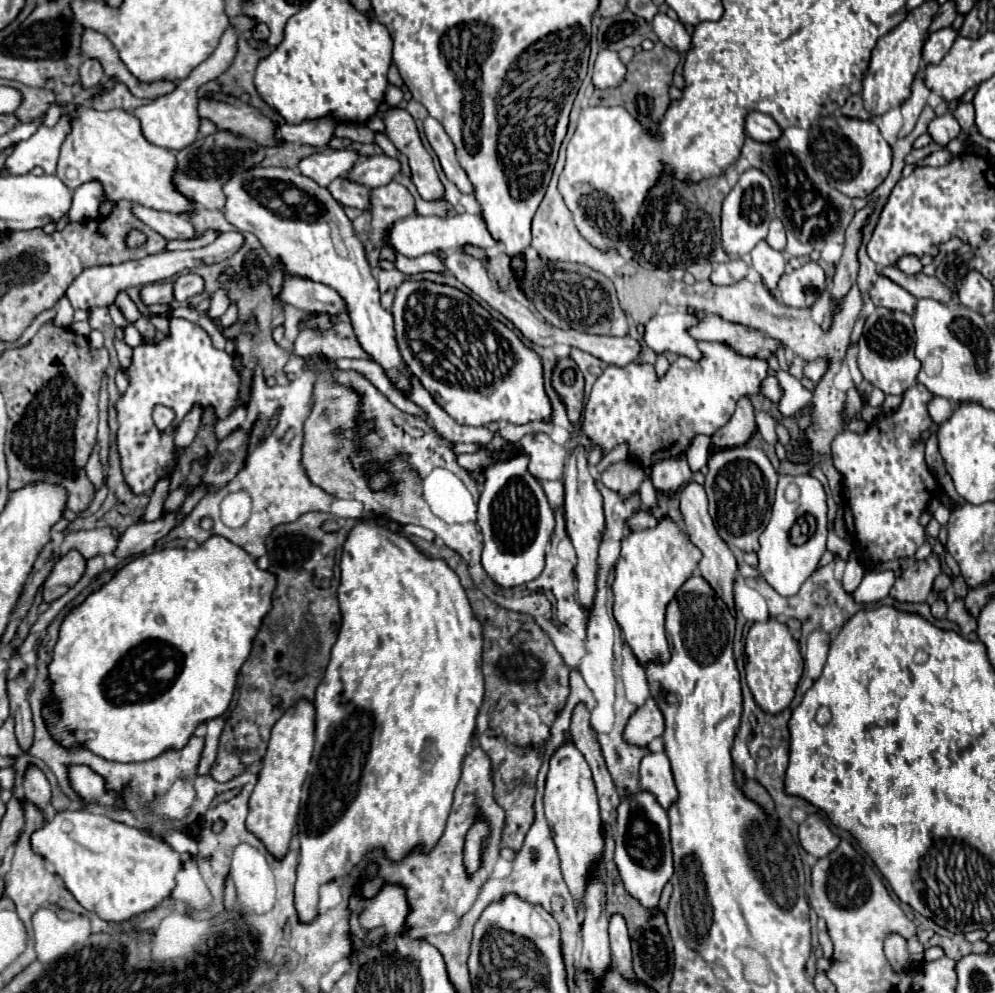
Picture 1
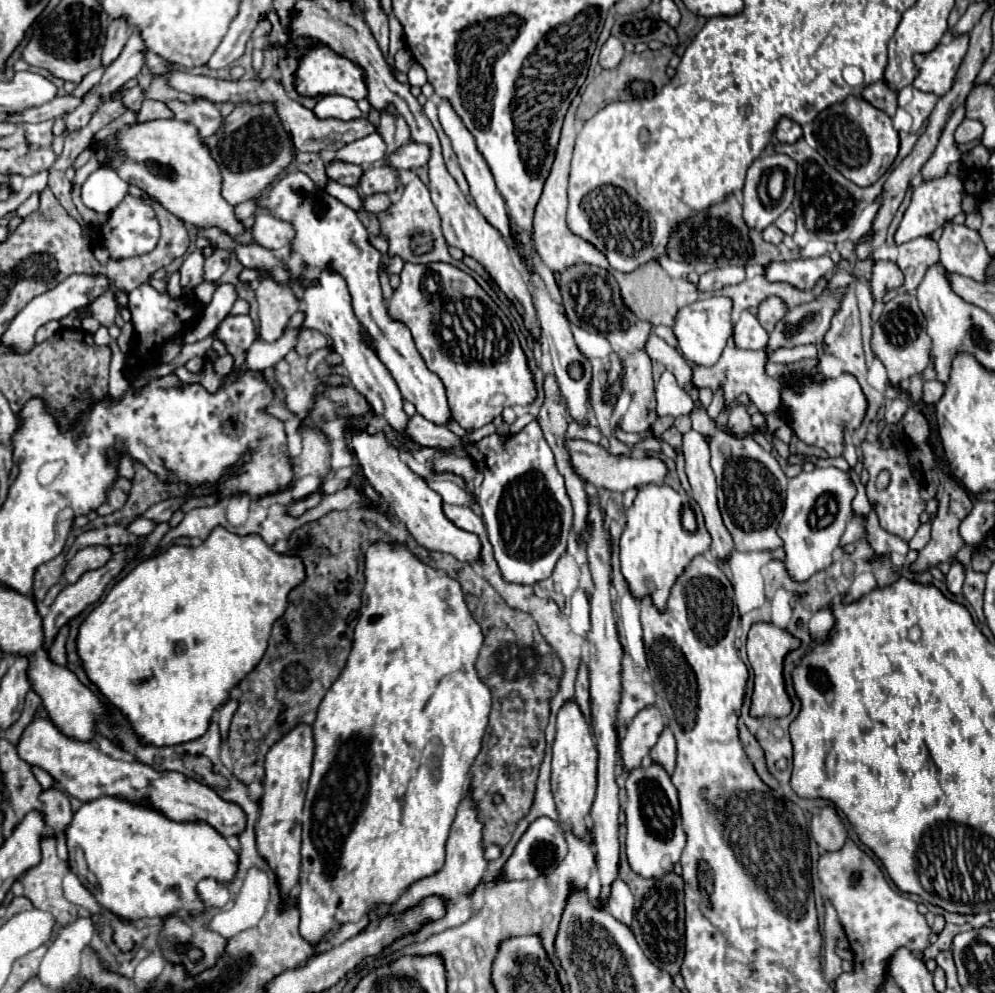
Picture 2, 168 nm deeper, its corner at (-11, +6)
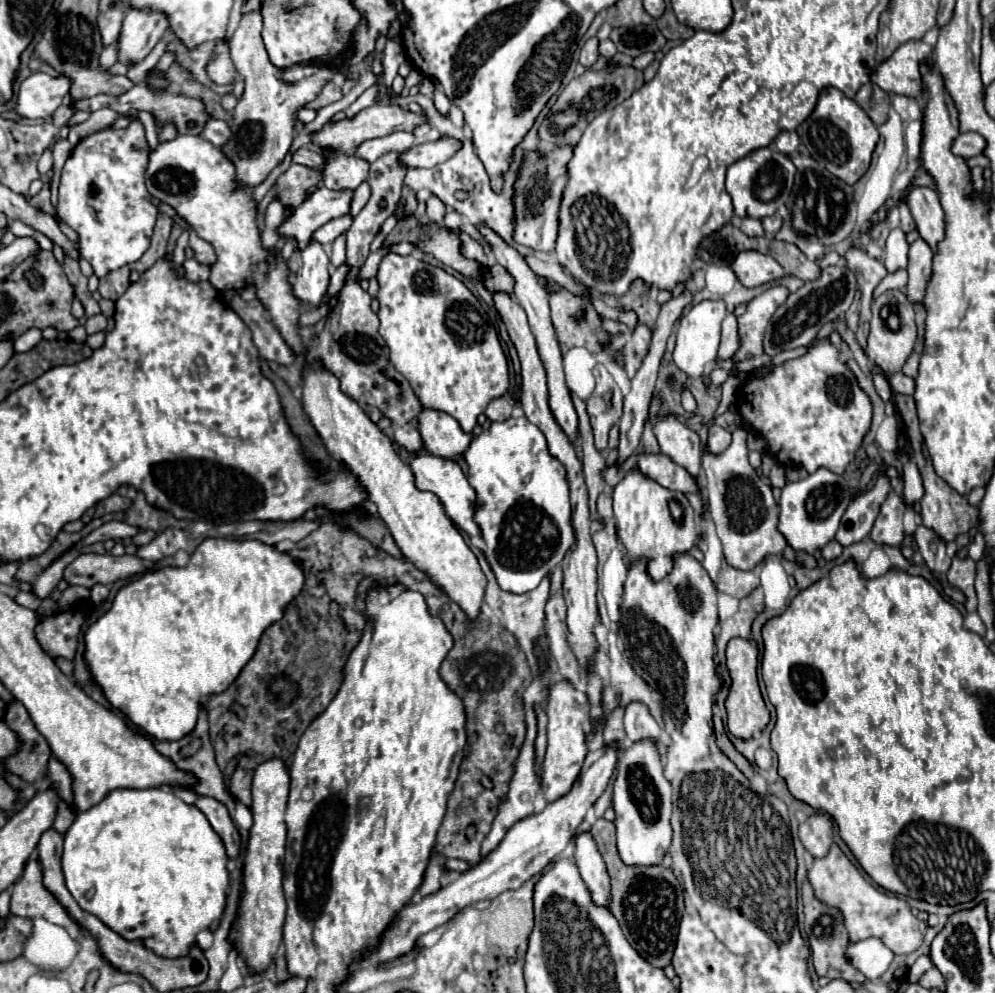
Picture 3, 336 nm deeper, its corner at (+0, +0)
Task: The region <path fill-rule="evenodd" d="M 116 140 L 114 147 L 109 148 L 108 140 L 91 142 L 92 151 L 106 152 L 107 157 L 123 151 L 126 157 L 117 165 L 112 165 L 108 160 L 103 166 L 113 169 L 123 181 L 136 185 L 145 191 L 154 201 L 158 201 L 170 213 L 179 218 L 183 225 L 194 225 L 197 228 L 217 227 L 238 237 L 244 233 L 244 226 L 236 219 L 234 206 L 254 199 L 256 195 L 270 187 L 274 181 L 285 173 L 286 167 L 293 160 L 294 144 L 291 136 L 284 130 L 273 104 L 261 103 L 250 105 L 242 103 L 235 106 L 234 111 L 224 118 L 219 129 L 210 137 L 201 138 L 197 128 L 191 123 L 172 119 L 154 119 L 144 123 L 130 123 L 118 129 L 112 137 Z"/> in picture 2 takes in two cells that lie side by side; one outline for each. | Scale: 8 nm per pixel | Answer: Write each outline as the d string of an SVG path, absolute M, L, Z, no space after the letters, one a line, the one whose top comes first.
M242 103L224 118L214 135L204 138L204 144L215 158L222 173L221 196L229 205L236 206L254 199L285 173L293 160L294 144L284 130L273 104Z
M175 118L134 122L118 129L112 138L116 140L114 147L109 148L108 140L104 140L91 142L89 148L94 152L104 150L107 157L123 151L126 155L123 161L112 165L106 160L103 166L113 169L126 183L145 191L179 218L183 225L197 228L215 226L233 237L244 233L244 226L236 219L234 206L221 196L222 173L219 164L191 123Z

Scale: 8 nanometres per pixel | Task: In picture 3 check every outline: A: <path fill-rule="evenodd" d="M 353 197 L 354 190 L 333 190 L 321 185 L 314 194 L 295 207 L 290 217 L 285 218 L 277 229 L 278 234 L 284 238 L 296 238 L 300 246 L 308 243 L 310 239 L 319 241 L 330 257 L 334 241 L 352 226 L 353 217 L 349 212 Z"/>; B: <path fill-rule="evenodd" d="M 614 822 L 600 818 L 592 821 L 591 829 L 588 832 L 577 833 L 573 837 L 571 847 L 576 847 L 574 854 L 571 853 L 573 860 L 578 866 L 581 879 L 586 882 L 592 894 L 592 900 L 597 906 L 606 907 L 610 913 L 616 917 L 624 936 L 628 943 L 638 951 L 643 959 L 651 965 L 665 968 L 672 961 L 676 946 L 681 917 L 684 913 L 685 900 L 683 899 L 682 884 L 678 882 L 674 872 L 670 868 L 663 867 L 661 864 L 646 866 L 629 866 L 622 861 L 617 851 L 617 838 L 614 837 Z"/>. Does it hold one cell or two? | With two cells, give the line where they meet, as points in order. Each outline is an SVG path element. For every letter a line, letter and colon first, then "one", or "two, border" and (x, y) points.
A: two, border (348, 213), (331, 218), (322, 224), (310, 236), (311, 238)
B: two, border (589, 831), (595, 840), (609, 878), (607, 907)

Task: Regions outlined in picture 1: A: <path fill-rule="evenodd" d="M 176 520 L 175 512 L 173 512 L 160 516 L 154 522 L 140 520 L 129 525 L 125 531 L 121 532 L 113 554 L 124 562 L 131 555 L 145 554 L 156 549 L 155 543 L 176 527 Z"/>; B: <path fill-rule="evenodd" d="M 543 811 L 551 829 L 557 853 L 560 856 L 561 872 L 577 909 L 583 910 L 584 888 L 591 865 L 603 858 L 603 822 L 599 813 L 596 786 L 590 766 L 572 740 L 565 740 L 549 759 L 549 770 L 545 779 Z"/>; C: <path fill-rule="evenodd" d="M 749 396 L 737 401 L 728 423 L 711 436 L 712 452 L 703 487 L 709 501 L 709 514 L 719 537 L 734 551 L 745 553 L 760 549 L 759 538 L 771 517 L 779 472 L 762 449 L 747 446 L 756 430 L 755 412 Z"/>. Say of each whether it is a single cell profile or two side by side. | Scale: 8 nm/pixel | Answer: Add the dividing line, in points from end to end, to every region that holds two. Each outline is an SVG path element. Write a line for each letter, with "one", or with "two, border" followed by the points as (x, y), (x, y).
A: one
B: one
C: two, border (746, 444), (729, 447), (712, 450)

